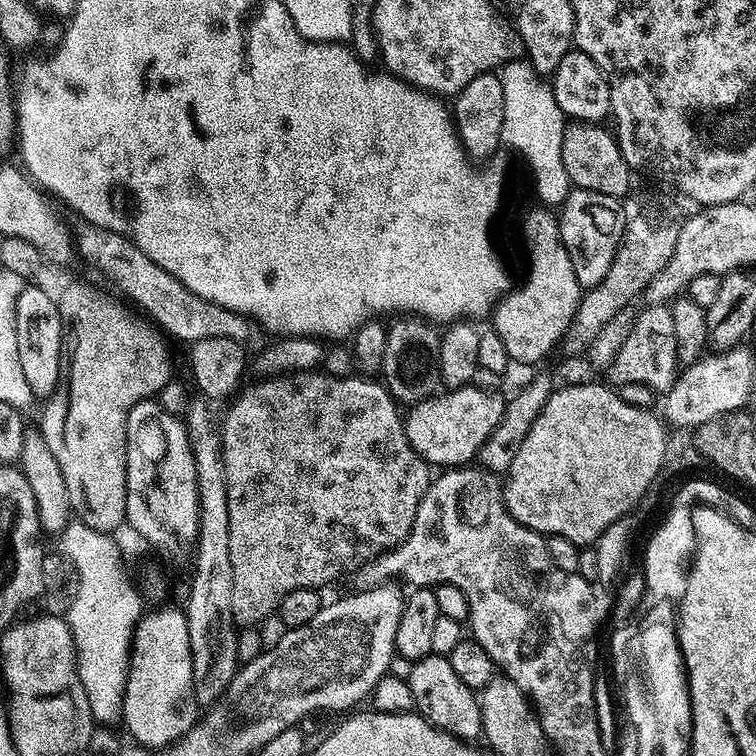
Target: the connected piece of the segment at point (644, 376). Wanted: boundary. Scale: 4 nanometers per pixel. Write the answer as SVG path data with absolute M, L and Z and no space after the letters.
M664 304L645 307L645 312L627 329L620 349L610 363L612 376L617 385L642 383L648 385L653 393L663 394L672 389L678 375L675 338L671 310Z

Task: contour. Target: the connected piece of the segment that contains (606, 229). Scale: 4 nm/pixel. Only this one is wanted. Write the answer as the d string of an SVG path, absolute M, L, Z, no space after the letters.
M572 188L563 204L559 205L560 240L566 254L570 254L570 266L574 266L574 278L578 278L581 289L598 286L598 282L606 278L610 262L614 262L620 238L626 231L626 216L620 213L620 204L617 197L585 188Z

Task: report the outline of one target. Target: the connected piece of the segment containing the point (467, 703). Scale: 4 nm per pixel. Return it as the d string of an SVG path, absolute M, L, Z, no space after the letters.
M431 655L415 661L406 672L410 694L414 694L415 711L431 722L435 728L457 736L460 740L476 742L481 739L483 724L477 693L450 666L447 655Z

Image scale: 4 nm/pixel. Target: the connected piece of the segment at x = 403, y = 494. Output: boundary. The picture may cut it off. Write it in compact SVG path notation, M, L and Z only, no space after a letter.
M313 370L260 378L256 380L257 384L250 385L244 393L241 391L231 401L232 409L229 410L228 417L224 420L224 428L222 427L220 432L220 454L224 458L226 506L230 510L230 570L232 571L230 606L233 621L237 625L259 625L261 620L275 613L276 607L280 605L280 599L290 594L290 590L303 588L320 590L323 589L323 584L338 579L340 572L360 568L363 564L371 565L378 557L401 544L414 526L418 506L430 483L430 475L428 476L430 465L410 446L406 438L402 412L396 409L399 408L397 401L392 399L383 383L376 381L375 384L372 381L375 379L356 376L323 376L320 370Z

